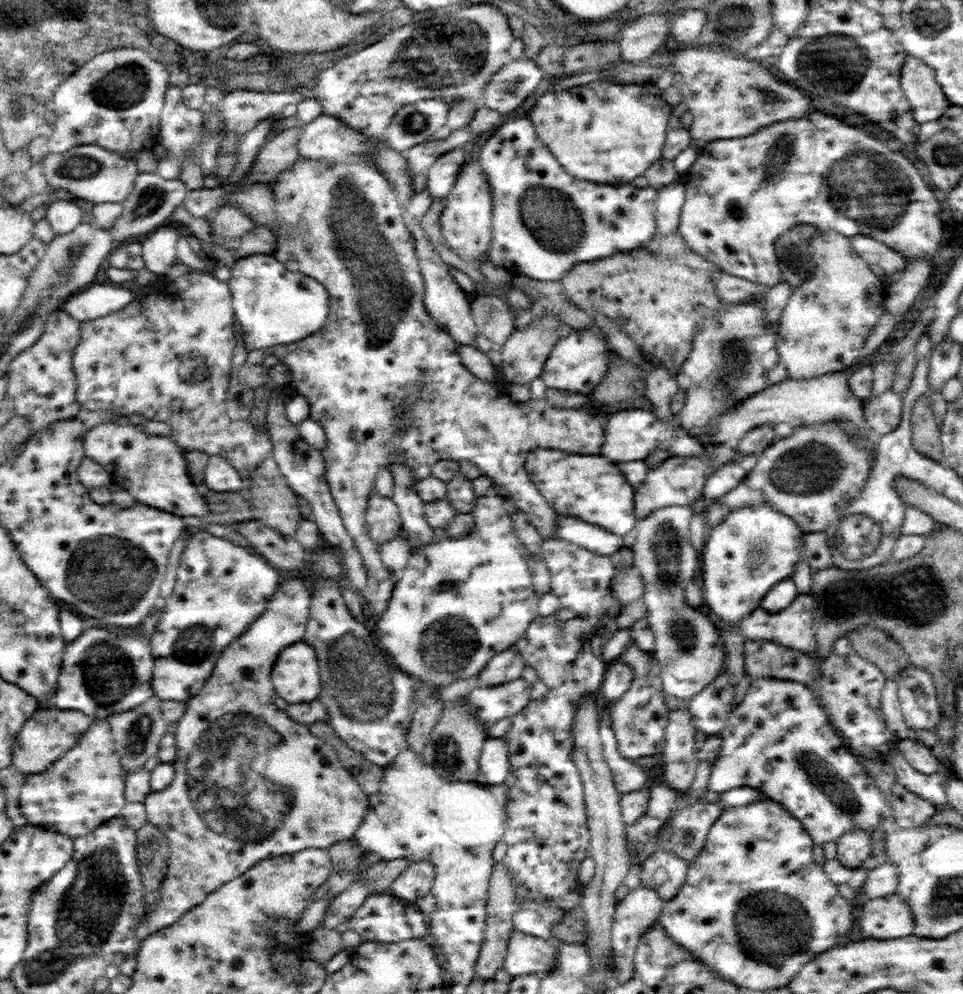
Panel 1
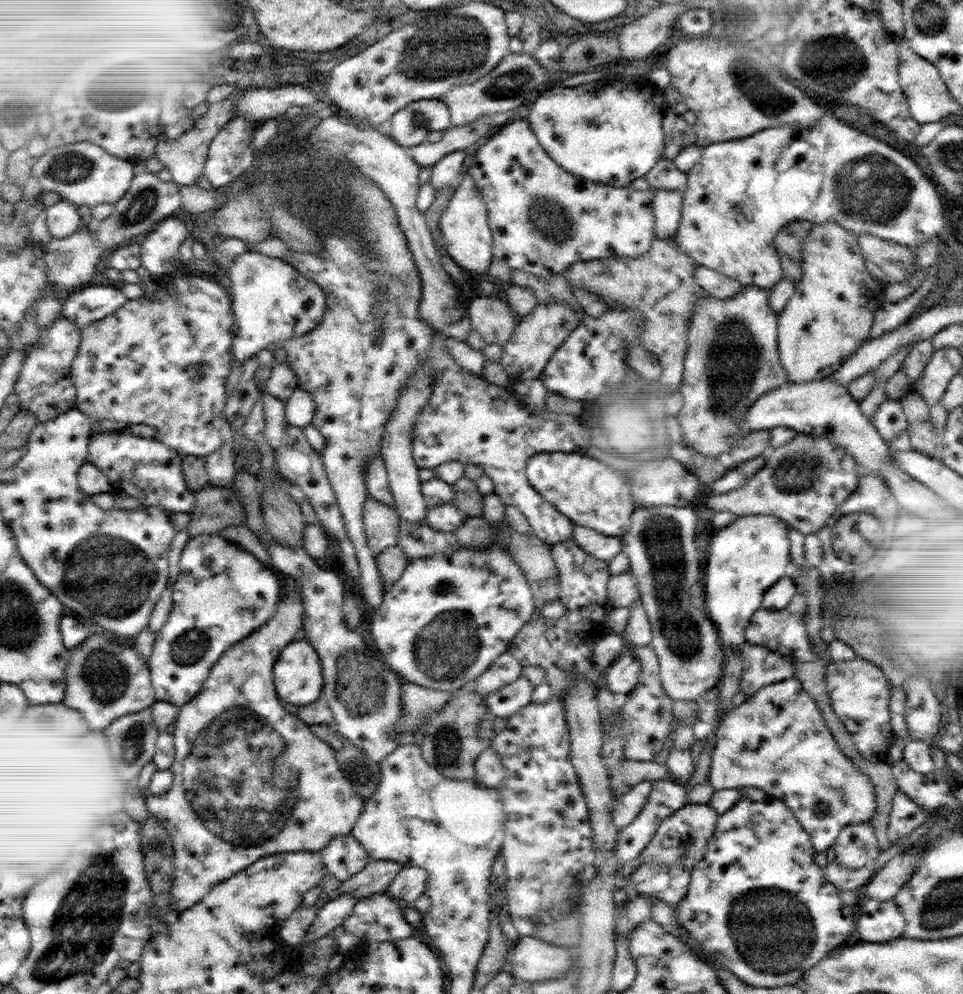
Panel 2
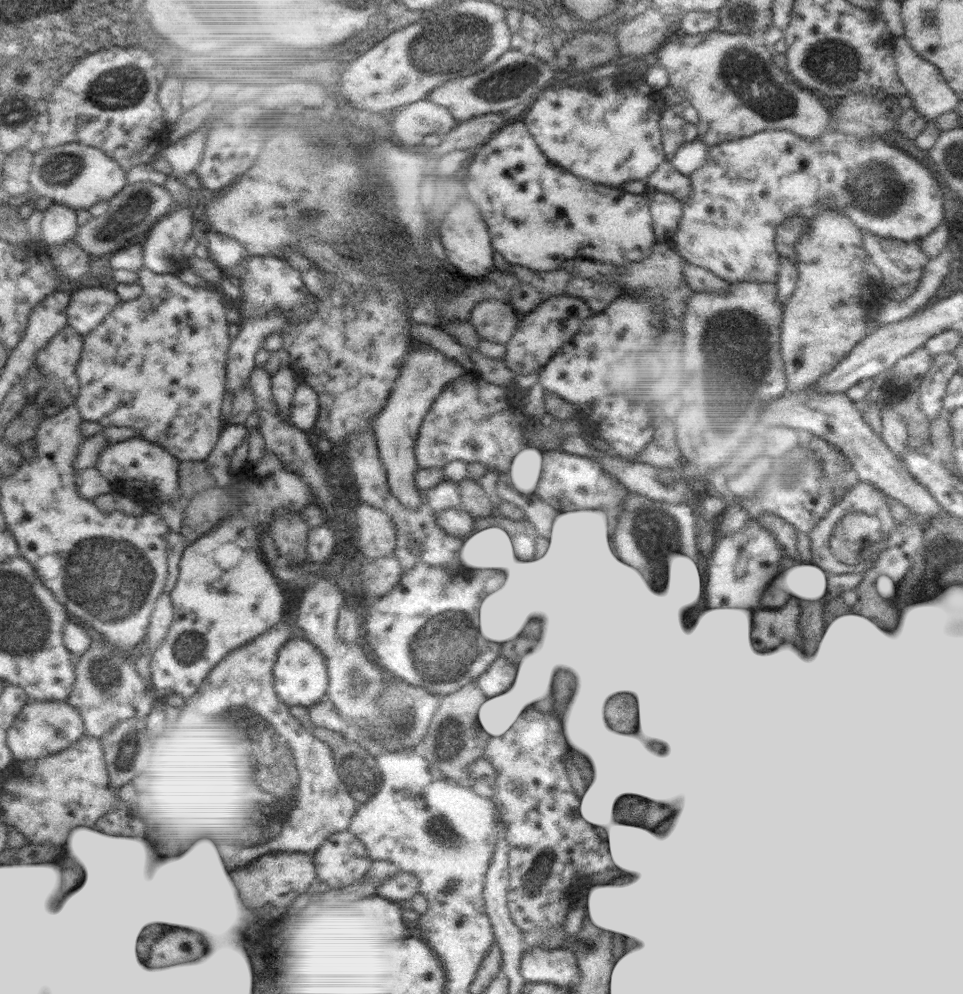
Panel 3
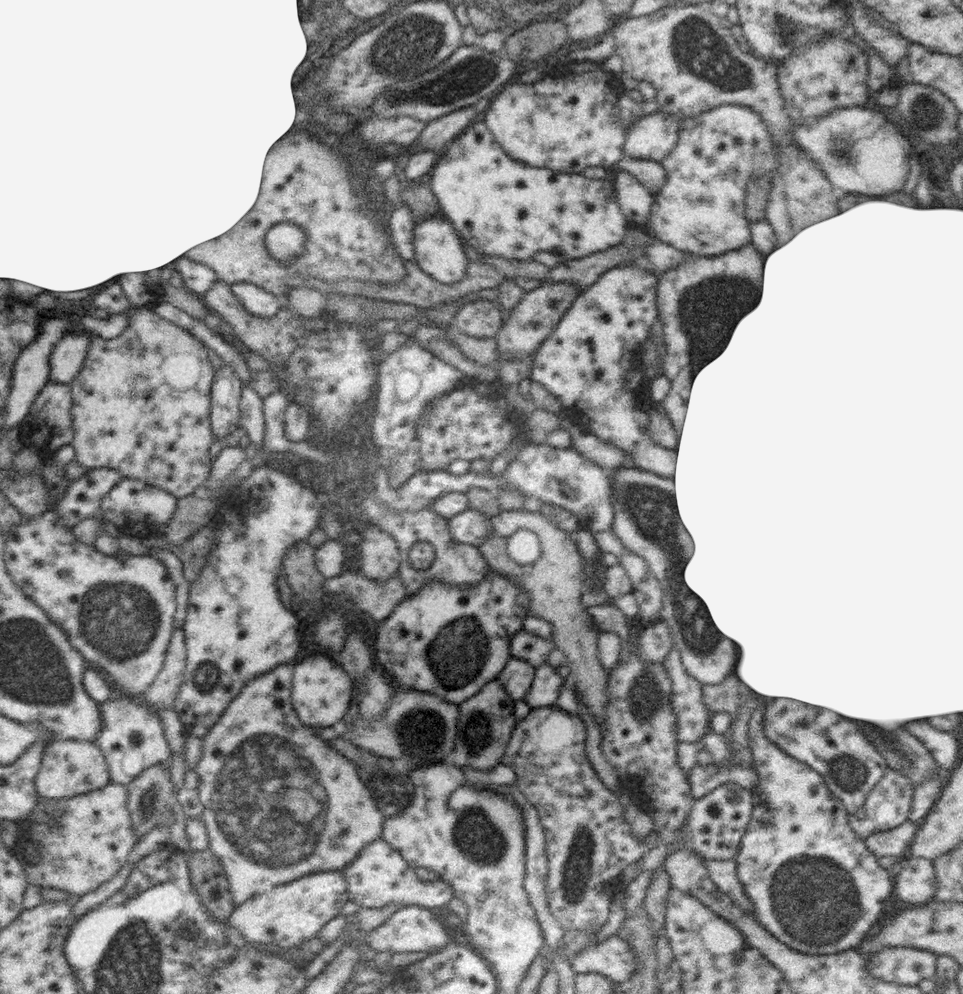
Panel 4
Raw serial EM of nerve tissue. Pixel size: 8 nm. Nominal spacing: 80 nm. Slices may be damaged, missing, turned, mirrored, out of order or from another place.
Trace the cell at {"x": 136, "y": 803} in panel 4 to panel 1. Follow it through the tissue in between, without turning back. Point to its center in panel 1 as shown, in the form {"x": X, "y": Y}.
{"x": 137, "y": 733}

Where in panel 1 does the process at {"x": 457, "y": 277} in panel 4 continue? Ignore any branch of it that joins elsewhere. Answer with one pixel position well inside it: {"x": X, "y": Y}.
{"x": 466, "y": 223}

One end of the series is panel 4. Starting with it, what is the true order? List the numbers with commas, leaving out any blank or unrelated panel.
4, 3, 2, 1

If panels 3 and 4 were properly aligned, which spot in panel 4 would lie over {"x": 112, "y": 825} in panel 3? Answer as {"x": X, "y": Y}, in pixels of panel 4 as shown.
{"x": 148, "y": 862}

